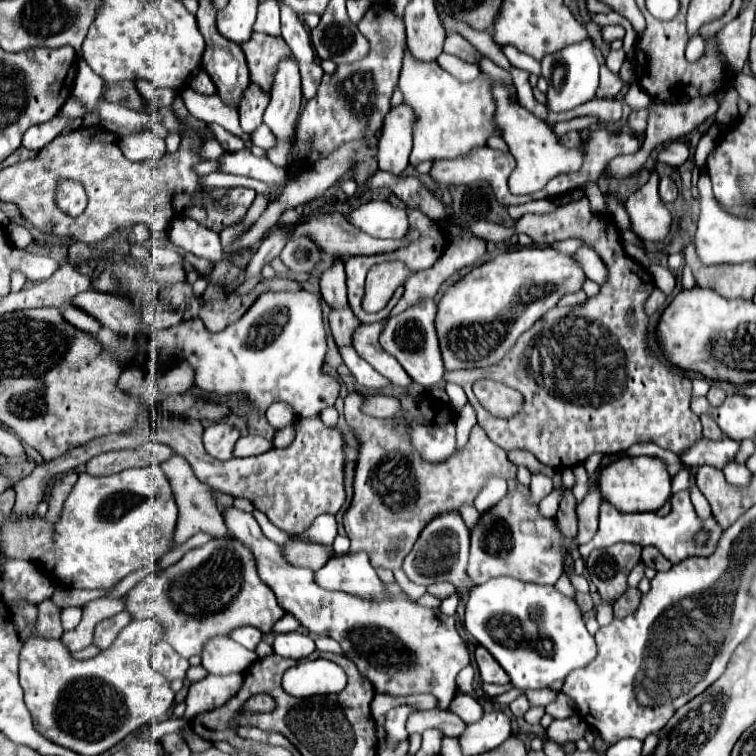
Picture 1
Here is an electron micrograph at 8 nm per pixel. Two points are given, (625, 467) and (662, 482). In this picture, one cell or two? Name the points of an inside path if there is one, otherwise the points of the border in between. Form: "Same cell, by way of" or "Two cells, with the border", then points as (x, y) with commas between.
Same cell, by way of (658, 484)

